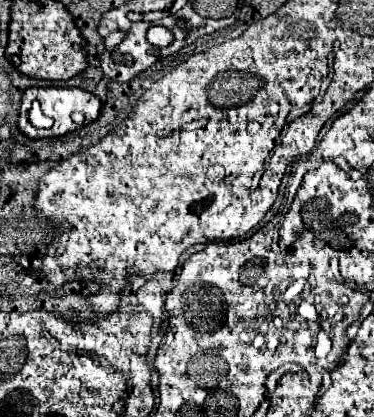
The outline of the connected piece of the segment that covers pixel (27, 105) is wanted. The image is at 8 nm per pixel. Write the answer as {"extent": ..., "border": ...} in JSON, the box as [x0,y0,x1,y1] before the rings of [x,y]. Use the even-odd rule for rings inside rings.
{"extent":[18,88,102,138],"border":[[[28,88],[24,92],[24,100],[22,100],[22,110],[20,110],[20,118],[18,118],[18,126],[20,130],[28,136],[28,138],[54,138],[54,136],[64,136],[68,132],[74,132],[76,128],[94,122],[102,112],[102,102],[98,96],[94,96],[92,92],[80,90],[80,88]],[[38,100],[42,106],[42,112],[46,116],[54,118],[54,126],[50,130],[38,130],[30,124],[28,120],[28,110],[32,108],[32,102]]]}

